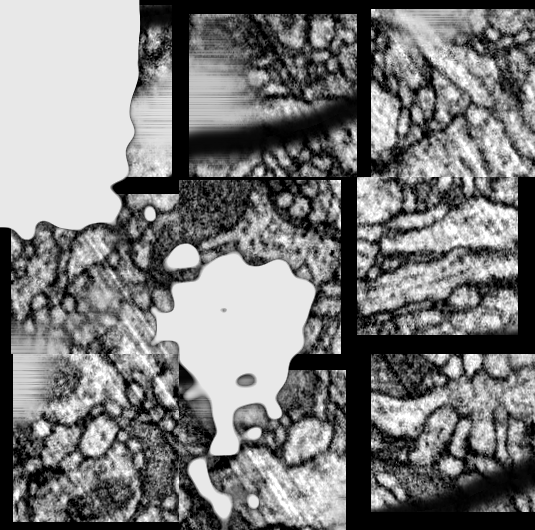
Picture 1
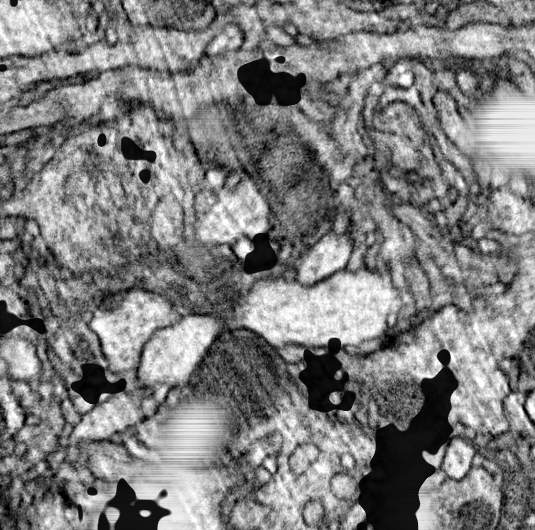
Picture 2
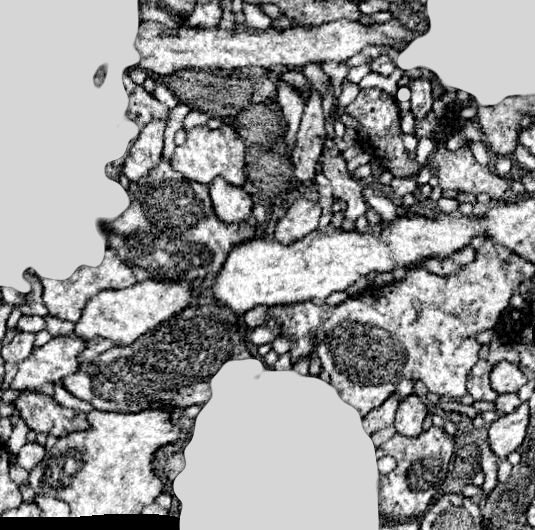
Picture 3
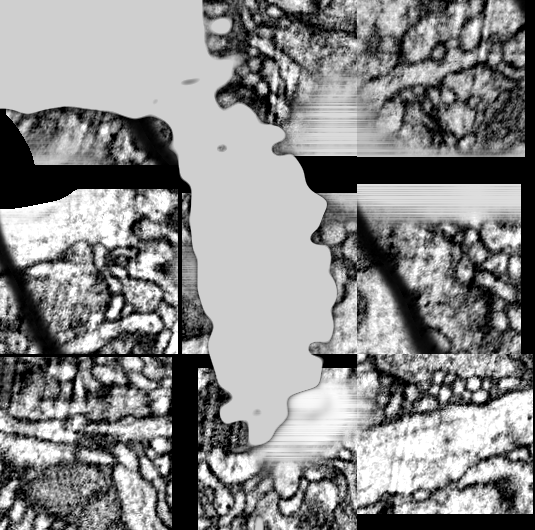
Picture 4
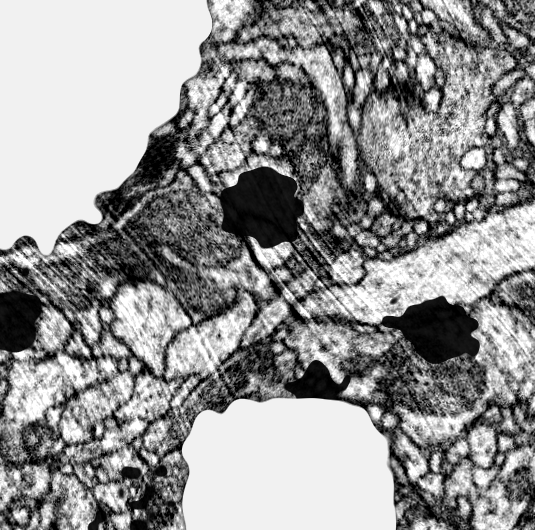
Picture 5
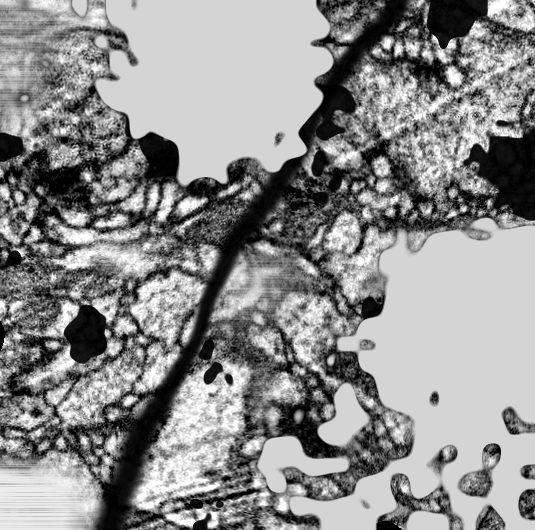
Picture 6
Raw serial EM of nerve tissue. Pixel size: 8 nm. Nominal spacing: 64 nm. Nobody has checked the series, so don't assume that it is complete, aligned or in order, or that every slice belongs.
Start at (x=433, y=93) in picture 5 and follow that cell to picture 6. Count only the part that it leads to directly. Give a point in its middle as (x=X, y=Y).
(x=454, y=78)

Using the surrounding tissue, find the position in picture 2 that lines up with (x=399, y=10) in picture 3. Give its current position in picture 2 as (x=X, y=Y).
(x=410, y=16)

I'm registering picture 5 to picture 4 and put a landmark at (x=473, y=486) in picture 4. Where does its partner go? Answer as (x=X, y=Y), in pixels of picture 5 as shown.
(x=510, y=298)

